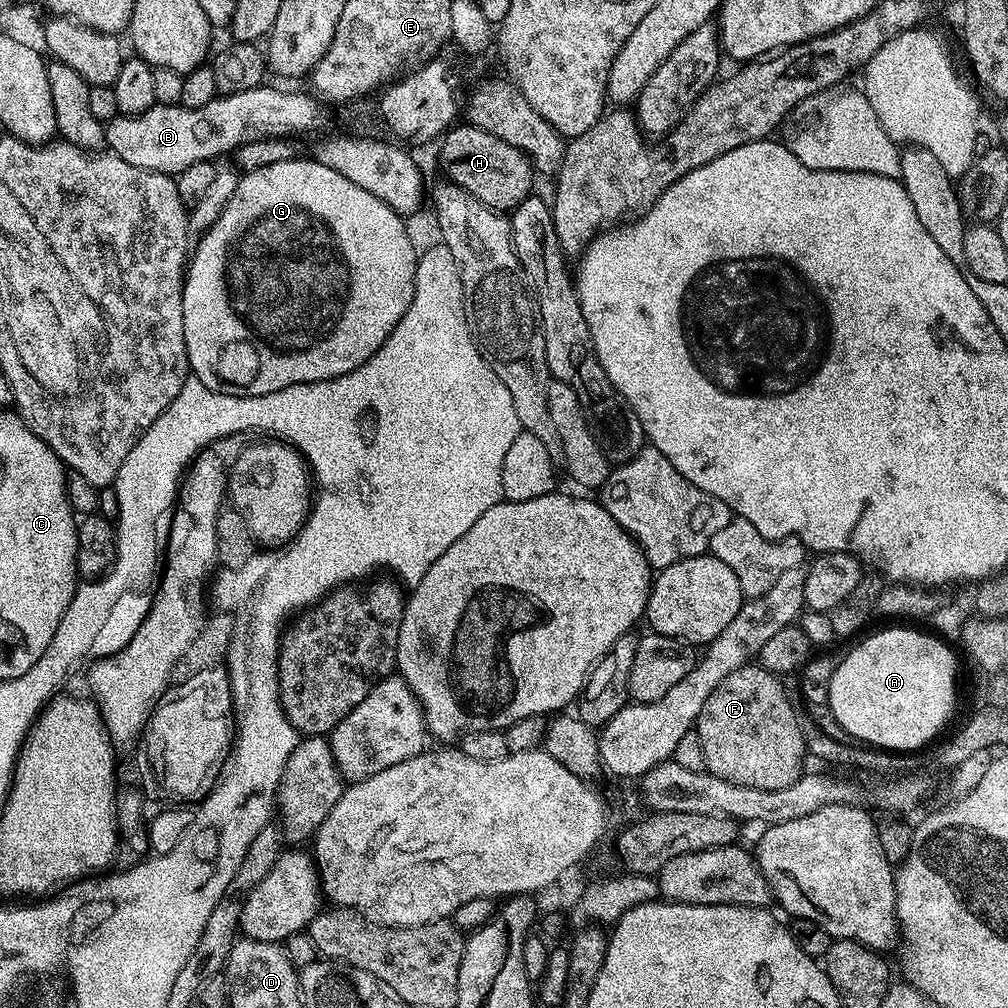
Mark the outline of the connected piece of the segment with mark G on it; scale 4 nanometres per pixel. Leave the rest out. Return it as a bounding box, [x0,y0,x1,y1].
[182,158,418,396]

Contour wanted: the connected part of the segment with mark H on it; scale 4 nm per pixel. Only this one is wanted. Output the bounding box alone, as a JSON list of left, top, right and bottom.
[439,126,534,210]

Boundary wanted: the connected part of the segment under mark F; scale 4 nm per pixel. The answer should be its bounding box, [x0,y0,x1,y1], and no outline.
[694,662,806,790]

